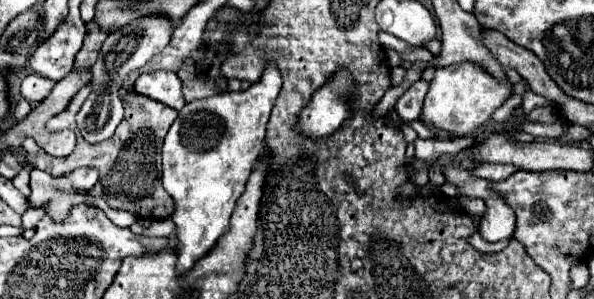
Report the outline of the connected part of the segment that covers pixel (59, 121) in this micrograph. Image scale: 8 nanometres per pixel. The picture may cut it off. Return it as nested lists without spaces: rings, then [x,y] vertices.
[[[69,102],[69,106],[65,108],[65,112],[53,116],[49,122],[47,122],[47,128],[53,130],[53,128],[69,128],[69,130],[75,130],[75,116],[71,112],[71,106],[73,102]]]

